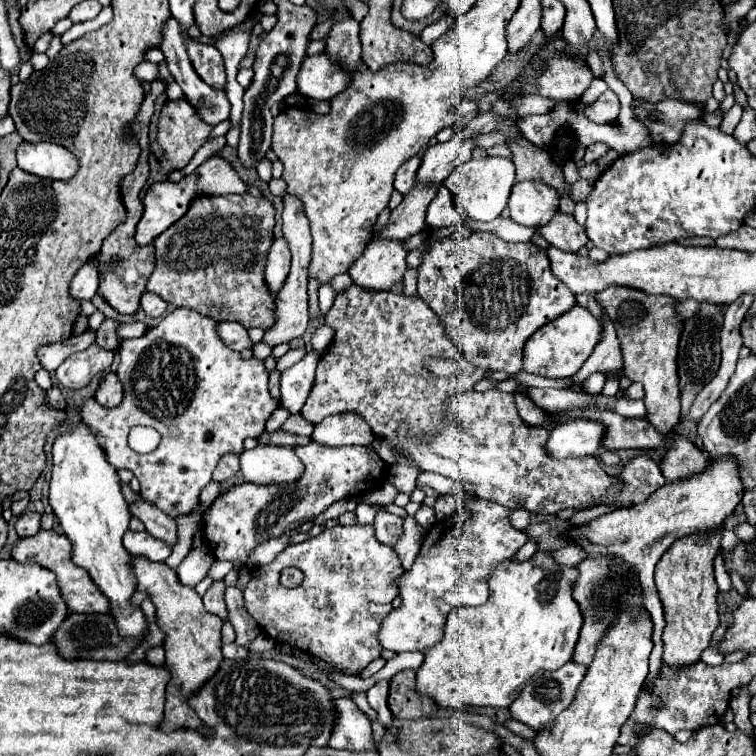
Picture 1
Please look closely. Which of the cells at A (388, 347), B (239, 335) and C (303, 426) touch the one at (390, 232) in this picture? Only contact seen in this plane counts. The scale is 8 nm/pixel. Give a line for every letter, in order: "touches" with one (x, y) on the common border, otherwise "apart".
A: apart
B: apart
C: apart

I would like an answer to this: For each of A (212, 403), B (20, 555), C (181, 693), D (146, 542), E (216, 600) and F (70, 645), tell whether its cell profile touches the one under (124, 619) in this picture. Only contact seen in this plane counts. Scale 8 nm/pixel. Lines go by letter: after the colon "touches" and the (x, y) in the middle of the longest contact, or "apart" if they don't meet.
A: touches (98, 443)
B: touches (88, 573)
C: touches (134, 574)
D: touches (123, 544)
E: apart
F: touches (119, 633)

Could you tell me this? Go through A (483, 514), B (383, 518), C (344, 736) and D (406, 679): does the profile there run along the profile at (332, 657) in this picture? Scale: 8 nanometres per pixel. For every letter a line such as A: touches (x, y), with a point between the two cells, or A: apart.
A: touches (380, 628)
B: touches (378, 540)
C: apart
D: apart

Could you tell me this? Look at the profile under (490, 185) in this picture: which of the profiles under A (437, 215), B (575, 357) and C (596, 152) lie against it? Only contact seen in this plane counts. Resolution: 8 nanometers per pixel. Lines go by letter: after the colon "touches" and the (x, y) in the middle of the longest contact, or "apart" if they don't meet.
A: touches (454, 198)
B: apart
C: apart

